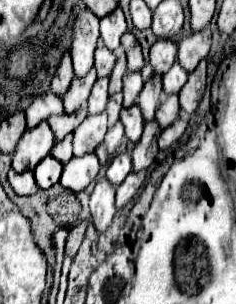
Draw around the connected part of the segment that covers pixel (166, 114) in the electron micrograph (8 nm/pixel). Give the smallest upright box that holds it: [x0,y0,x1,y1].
[155,95,181,127]

